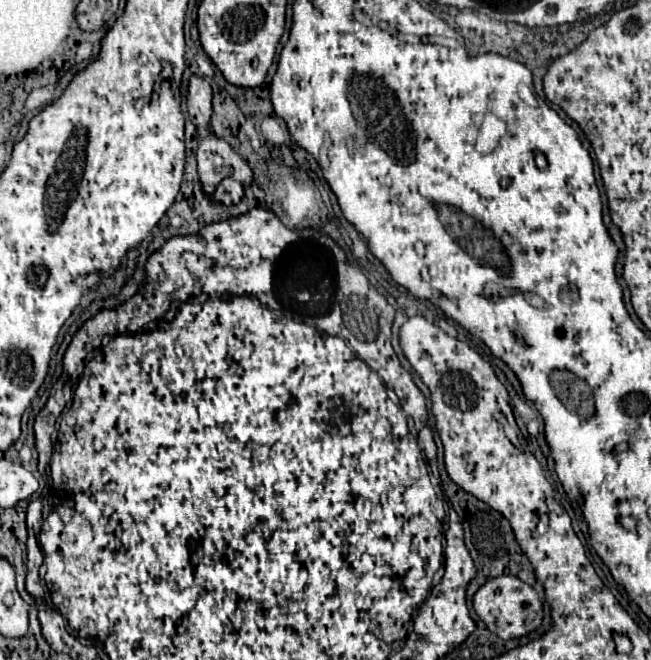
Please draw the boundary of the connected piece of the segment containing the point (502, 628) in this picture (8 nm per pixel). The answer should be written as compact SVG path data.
M510 574L492 578L484 586L480 586L478 592L474 594L472 606L480 616L480 620L488 626L488 630L492 630L496 636L504 640L526 636L536 628L540 628L544 620L544 608L536 590L526 582L522 582L518 576L510 576Z

